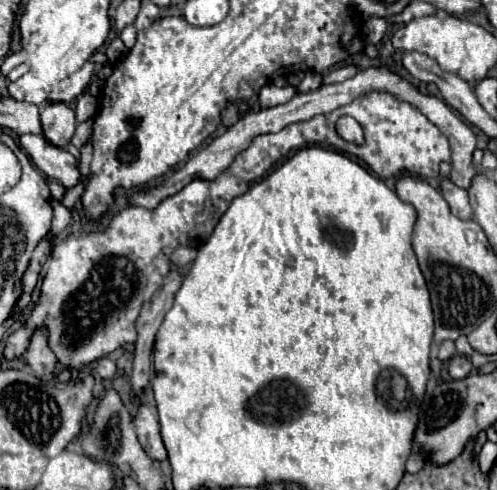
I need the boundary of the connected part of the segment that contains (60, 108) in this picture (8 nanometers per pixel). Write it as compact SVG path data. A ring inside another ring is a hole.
M62 102L46 104L40 112L40 120L42 120L44 138L48 140L48 144L52 146L70 144L70 138L74 136L74 130L76 130L76 116L68 104L62 104Z

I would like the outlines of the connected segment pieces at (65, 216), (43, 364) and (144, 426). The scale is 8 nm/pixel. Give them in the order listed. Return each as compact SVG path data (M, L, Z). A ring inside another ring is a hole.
M52 200L53 218L51 222L50 234L56 236L70 224L70 212L62 206L61 201Z
M34 328L24 358L26 358L28 366L34 370L36 376L40 376L44 380L50 380L54 376L56 356L54 356L54 352L48 346L46 328Z
M140 406L138 408L134 426L136 426L136 434L138 434L138 440L140 440L142 448L144 448L144 452L152 460L164 462L168 458L168 454L166 454L162 436L160 436L158 418L156 418L156 414L154 414L154 410L150 406Z

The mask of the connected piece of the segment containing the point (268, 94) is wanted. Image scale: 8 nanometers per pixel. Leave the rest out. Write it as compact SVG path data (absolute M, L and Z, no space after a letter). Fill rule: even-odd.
M266 84L260 90L260 108L272 108L274 104L286 104L286 100L290 100L294 94L296 94L294 86L276 88L272 84Z

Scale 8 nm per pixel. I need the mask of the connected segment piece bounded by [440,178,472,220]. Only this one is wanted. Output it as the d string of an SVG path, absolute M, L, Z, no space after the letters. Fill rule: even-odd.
M446 178L442 182L440 190L442 190L446 202L450 204L454 216L458 216L462 220L468 220L472 216L472 208L470 208L470 202L468 202L468 192L464 188L458 188L456 184L450 182L450 178Z

